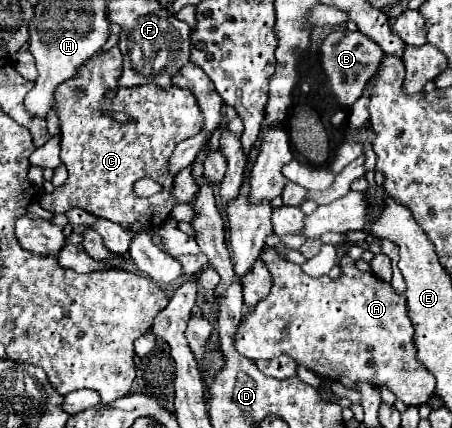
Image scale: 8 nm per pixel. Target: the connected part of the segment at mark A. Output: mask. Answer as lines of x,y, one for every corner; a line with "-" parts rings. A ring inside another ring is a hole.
274,247
264,248
262,261
272,275
272,289
242,319
238,335
234,335
234,347
240,355
248,359
270,359
278,355
288,355
294,357
294,361
306,365
316,375
338,381
346,387
354,387
356,381
366,381
376,387
388,385
394,395
406,405
420,407
430,399
430,395
434,395
436,381
416,359
412,341
414,329
410,325
410,319
406,317
406,297
394,293
390,283
382,283
372,273
360,271
347,254
338,262
341,274
336,281
332,281
328,275
318,279
308,277
300,269
300,265
280,259

